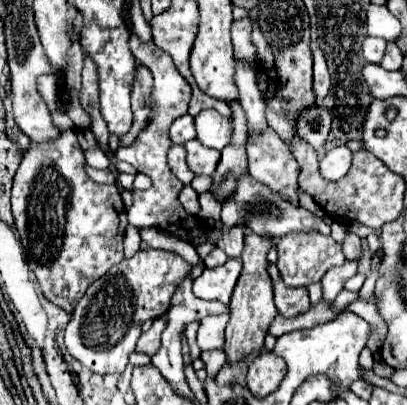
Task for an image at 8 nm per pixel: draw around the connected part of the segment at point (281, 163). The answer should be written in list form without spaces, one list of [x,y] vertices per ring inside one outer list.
[[[268,127],[260,137],[246,141],[250,175],[272,187],[274,193],[280,193],[284,199],[290,199],[298,205],[298,163],[278,137],[278,133]]]

